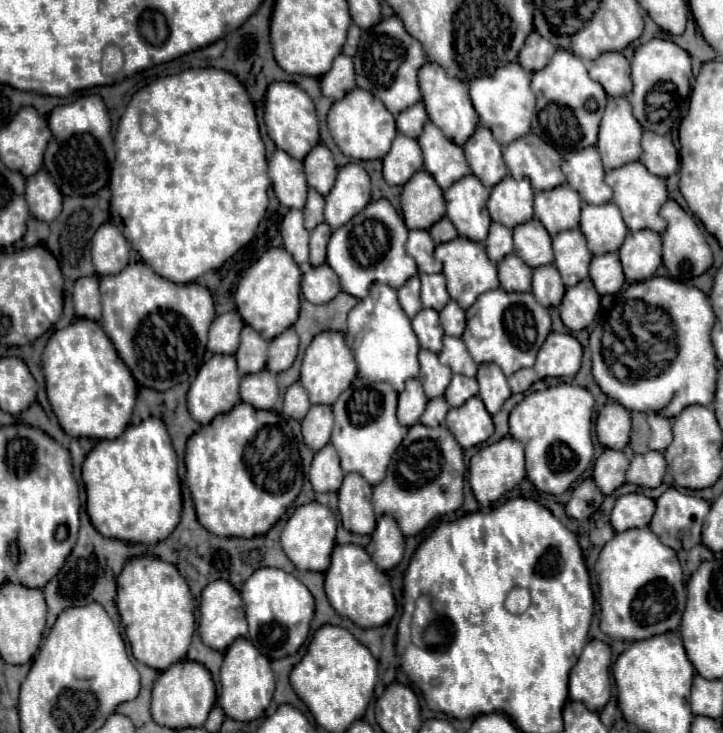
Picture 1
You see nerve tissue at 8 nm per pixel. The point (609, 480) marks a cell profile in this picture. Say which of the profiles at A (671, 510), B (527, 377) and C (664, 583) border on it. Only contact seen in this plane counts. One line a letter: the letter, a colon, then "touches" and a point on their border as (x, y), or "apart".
A: apart
B: apart
C: apart

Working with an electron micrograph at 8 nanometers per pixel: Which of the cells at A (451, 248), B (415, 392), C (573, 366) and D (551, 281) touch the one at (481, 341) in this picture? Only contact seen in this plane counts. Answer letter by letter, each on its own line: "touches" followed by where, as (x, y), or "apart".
A: touches (480, 295)
B: apart
C: touches (540, 349)
D: touches (537, 300)

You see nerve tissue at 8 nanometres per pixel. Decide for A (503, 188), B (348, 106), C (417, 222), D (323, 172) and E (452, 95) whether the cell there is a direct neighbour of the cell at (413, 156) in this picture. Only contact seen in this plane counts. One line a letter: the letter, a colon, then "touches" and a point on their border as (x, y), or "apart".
A: apart
B: touches (390, 147)
C: touches (411, 178)
D: apart
E: apart

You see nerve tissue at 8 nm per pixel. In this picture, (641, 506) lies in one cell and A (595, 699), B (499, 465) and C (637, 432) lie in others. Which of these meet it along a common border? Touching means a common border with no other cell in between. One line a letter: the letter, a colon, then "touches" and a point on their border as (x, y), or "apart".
A: apart
B: apart
C: apart

